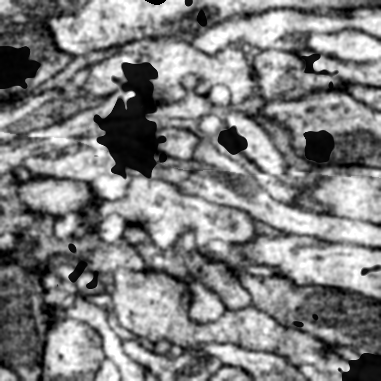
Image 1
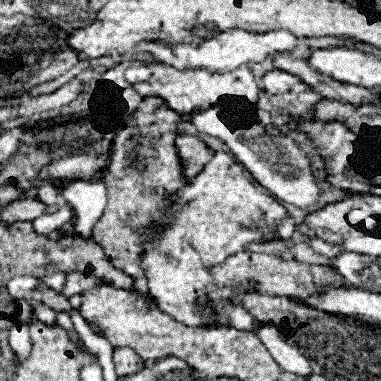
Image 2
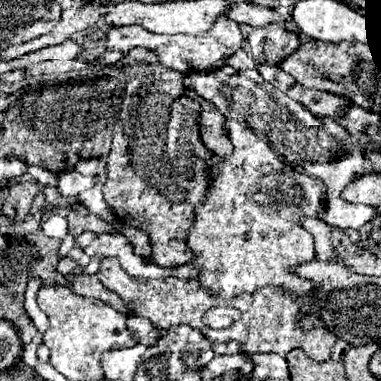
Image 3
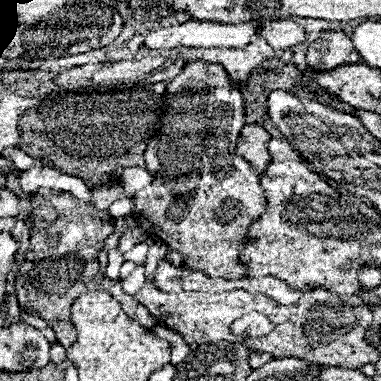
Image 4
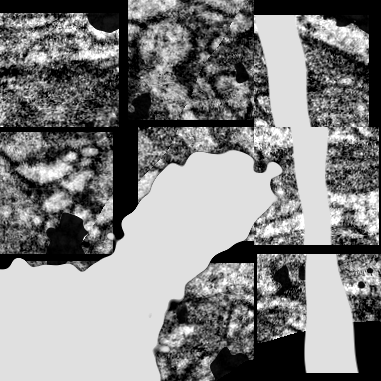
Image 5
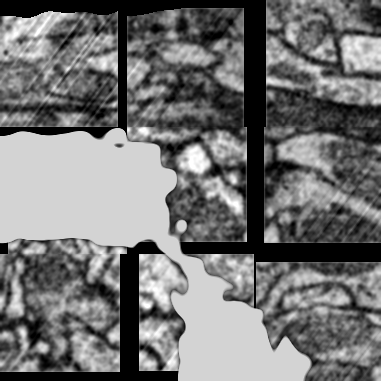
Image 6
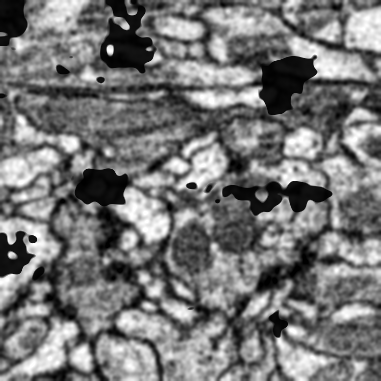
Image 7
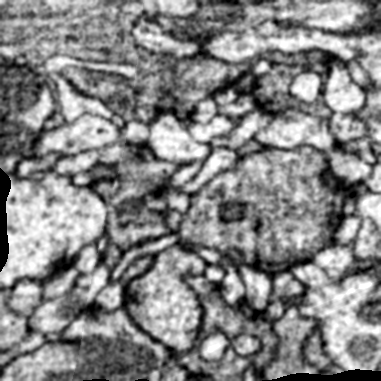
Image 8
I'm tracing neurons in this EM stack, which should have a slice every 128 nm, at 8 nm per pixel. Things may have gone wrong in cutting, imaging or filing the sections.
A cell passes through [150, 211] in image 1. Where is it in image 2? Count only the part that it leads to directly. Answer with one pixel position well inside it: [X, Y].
[220, 214]

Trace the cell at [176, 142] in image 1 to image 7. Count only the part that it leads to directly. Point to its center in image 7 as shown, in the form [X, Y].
[246, 139]

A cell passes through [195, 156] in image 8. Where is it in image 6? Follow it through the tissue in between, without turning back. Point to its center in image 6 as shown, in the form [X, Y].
[153, 270]

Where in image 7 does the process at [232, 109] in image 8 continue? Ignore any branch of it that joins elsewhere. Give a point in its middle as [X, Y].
[178, 166]

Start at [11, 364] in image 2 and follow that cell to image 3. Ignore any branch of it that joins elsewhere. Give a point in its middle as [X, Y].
[9, 253]

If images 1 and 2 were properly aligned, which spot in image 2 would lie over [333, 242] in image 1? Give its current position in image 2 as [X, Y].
[299, 266]

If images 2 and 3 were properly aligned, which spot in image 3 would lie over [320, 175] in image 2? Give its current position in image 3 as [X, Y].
[325, 142]

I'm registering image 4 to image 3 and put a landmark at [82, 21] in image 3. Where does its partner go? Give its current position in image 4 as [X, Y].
[138, 41]

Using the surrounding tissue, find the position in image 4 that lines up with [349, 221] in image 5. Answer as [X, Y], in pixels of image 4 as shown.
[355, 276]

